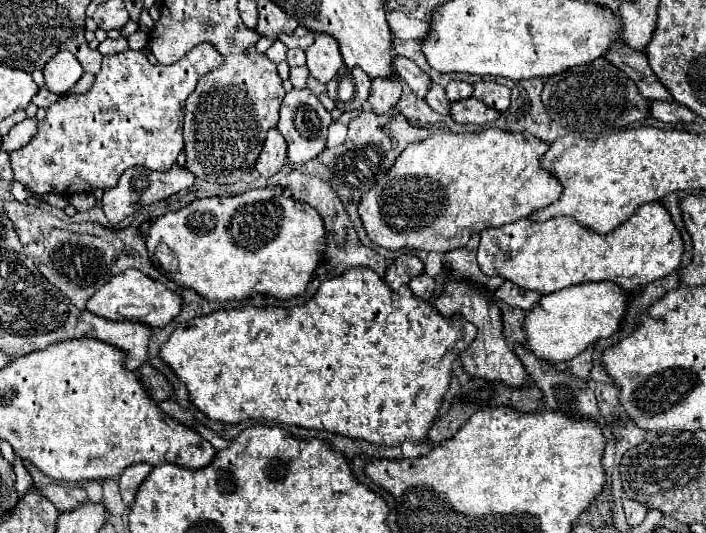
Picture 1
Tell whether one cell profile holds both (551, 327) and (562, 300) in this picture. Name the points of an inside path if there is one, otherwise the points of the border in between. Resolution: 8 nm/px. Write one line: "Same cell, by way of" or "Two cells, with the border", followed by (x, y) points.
Same cell, by way of (556, 314)

